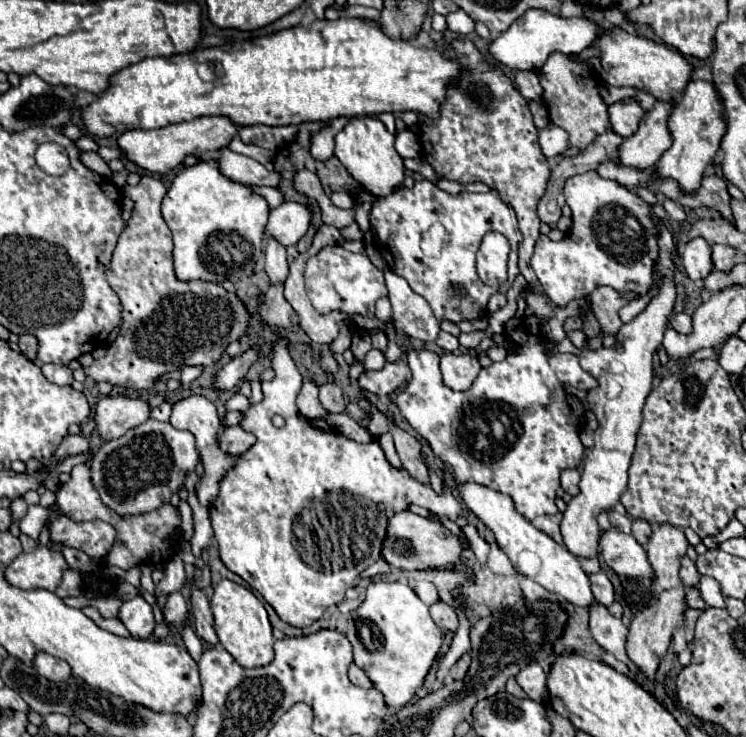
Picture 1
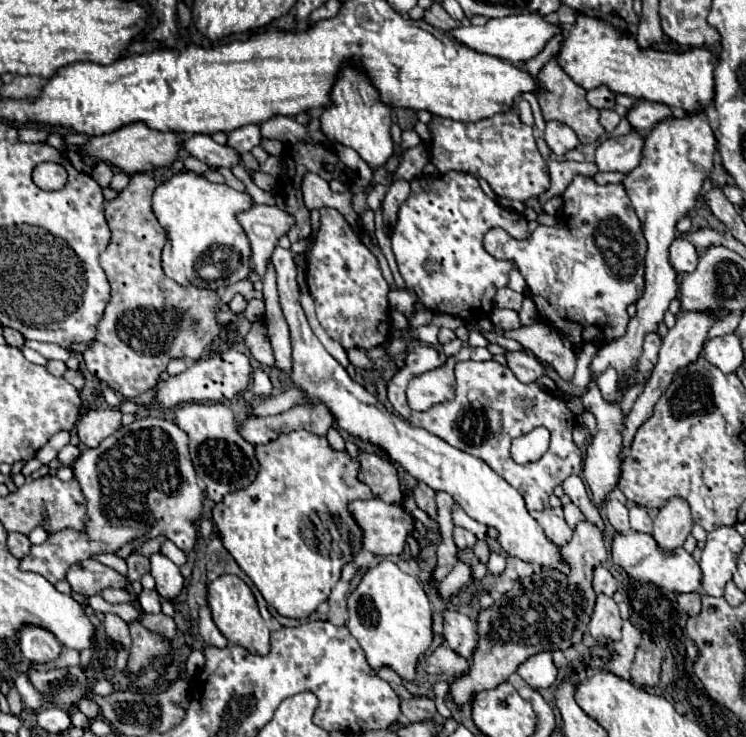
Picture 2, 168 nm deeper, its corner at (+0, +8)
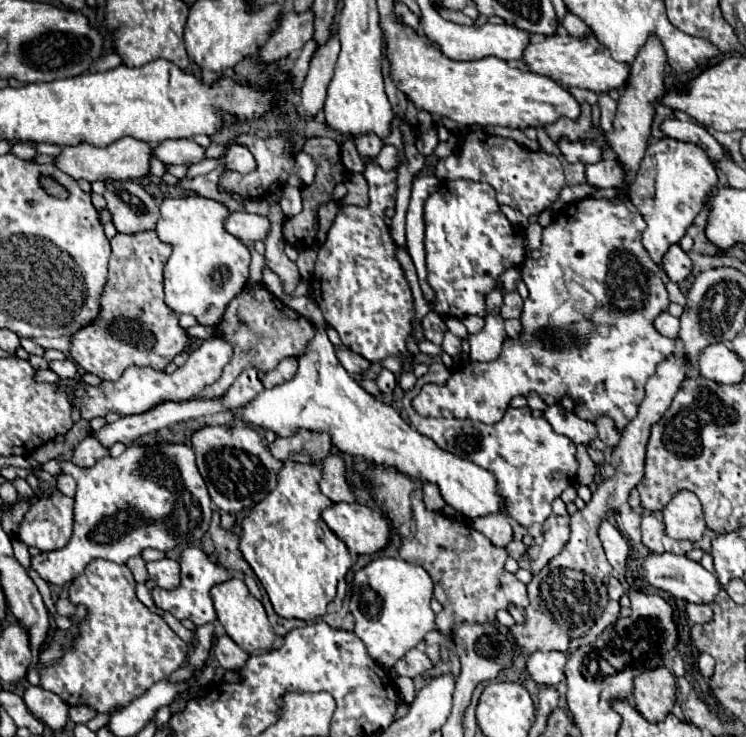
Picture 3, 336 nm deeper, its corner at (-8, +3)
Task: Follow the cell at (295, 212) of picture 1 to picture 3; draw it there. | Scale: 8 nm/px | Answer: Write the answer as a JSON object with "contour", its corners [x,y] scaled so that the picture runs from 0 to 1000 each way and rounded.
{"contour":[[[311,288],[300,309],[324,328],[343,328],[359,320],[359,296],[335,288]]]}

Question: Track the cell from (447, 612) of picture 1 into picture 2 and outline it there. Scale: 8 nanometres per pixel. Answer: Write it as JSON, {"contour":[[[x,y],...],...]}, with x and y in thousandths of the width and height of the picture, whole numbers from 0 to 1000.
{"contour":[[[601,826],[595,829],[595,867],[606,883],[630,897],[641,872],[638,845],[627,834]]]}

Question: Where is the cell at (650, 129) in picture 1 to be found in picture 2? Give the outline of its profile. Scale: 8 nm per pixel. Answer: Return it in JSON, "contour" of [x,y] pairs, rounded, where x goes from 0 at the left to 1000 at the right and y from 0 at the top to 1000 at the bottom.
{"contour":[[[853,178],[826,189],[812,189],[796,208],[796,221],[804,232],[842,235],[853,221],[858,221],[858,199],[863,186]]]}

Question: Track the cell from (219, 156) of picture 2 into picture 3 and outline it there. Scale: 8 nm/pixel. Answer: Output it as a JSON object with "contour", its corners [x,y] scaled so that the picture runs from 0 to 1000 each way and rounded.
{"contour":[[[220,190],[204,201],[204,212],[214,214],[220,223],[263,223],[276,217],[276,201],[260,190]]]}

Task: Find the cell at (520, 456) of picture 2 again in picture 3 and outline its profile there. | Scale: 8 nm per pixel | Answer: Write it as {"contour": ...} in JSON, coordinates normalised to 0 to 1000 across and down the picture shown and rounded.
{"contour":[[[753,548],[735,551],[729,559],[729,567],[740,575],[745,589],[761,592],[772,602],[788,604],[799,594],[796,575],[775,567],[767,556],[756,556]]]}

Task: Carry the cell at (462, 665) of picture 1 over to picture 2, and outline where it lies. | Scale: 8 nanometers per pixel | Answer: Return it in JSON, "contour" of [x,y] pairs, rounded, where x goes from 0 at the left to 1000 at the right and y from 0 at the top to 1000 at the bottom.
{"contour":[[[590,875],[579,889],[566,891],[560,902],[579,916],[619,916],[627,908],[627,897],[611,889],[601,875]]]}

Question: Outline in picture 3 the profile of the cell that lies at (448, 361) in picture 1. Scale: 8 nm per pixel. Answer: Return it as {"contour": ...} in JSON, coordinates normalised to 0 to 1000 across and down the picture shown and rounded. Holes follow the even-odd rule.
{"contour":[[[791,266],[756,280],[740,307],[732,307],[727,315],[727,347],[721,353],[705,353],[700,364],[700,380],[710,393],[697,429],[702,442],[700,459],[678,461],[673,480],[660,491],[627,491],[606,505],[595,521],[568,521],[563,535],[552,543],[558,559],[563,559],[563,564],[609,564],[660,575],[676,564],[689,537],[705,537],[716,529],[732,548],[751,545],[756,535],[764,535],[769,545],[780,545],[780,551],[769,551],[777,567],[796,573],[799,564],[810,562],[823,567],[828,583],[836,583],[853,564],[863,540],[866,516],[879,505],[882,491],[906,478],[906,461],[882,453],[874,442],[874,434],[893,421],[898,407],[887,383],[887,366],[861,334],[858,320],[863,309],[863,296],[845,271]],[[780,434],[788,434],[794,442],[780,442]]]}

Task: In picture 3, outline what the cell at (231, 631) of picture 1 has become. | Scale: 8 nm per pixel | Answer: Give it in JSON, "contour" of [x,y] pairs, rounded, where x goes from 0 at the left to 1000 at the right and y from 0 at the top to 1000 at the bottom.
{"contour":[[[308,784],[292,795],[284,798],[282,803],[287,825],[290,825],[290,836],[300,852],[300,858],[332,887],[346,885],[346,882],[365,882],[367,874],[367,855],[359,844],[357,828],[354,822],[332,803],[327,787],[322,784]]]}

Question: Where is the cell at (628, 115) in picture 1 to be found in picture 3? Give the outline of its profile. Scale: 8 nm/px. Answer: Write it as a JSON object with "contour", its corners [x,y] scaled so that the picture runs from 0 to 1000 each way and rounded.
{"contour":[[[893,160],[885,168],[885,176],[890,179],[890,185],[898,185],[898,187],[906,187],[906,190],[914,190],[914,193],[928,193],[928,195],[941,198],[957,220],[962,220],[968,212],[973,212],[971,201],[954,187],[954,182],[944,171],[930,166],[930,163]]]}

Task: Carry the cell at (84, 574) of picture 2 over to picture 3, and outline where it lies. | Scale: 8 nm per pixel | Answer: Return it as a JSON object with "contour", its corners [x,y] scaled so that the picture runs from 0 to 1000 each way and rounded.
{"contour":[[[129,757],[123,765],[113,771],[113,776],[94,790],[91,798],[94,814],[105,822],[113,820],[118,825],[118,836],[107,844],[107,866],[99,882],[88,885],[70,904],[59,904],[54,909],[54,931],[78,942],[91,958],[118,955],[131,966],[145,966],[153,958],[166,958],[193,942],[204,928],[225,920],[233,909],[239,909],[252,893],[252,877],[244,866],[233,860],[233,855],[209,833],[204,833],[185,811],[182,811],[182,790],[169,765],[150,765],[147,760]]]}

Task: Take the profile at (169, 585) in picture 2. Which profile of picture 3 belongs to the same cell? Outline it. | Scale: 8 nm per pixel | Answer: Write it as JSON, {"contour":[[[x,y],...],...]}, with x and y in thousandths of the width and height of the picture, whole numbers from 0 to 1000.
{"contour":[[[228,757],[214,763],[198,763],[198,779],[220,801],[231,801],[236,798],[236,792],[241,792],[241,765]]]}

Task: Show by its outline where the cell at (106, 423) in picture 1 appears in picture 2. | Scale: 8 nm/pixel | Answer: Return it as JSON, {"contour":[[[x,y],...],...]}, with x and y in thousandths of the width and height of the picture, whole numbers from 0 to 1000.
{"contour":[[[121,555],[121,560],[107,566],[102,574],[107,601],[115,607],[131,607],[137,596],[161,582],[161,566],[164,560],[158,555]]]}

